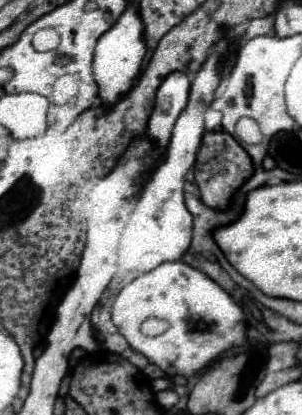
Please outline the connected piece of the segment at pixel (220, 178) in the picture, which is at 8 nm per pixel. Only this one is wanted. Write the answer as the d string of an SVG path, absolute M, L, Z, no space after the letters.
M213 131L205 133L201 149L197 153L197 163L195 163L195 183L201 193L201 201L217 211L223 211L229 207L231 197L235 191L253 175L253 161L249 153L239 145L237 139L233 139L225 131Z

